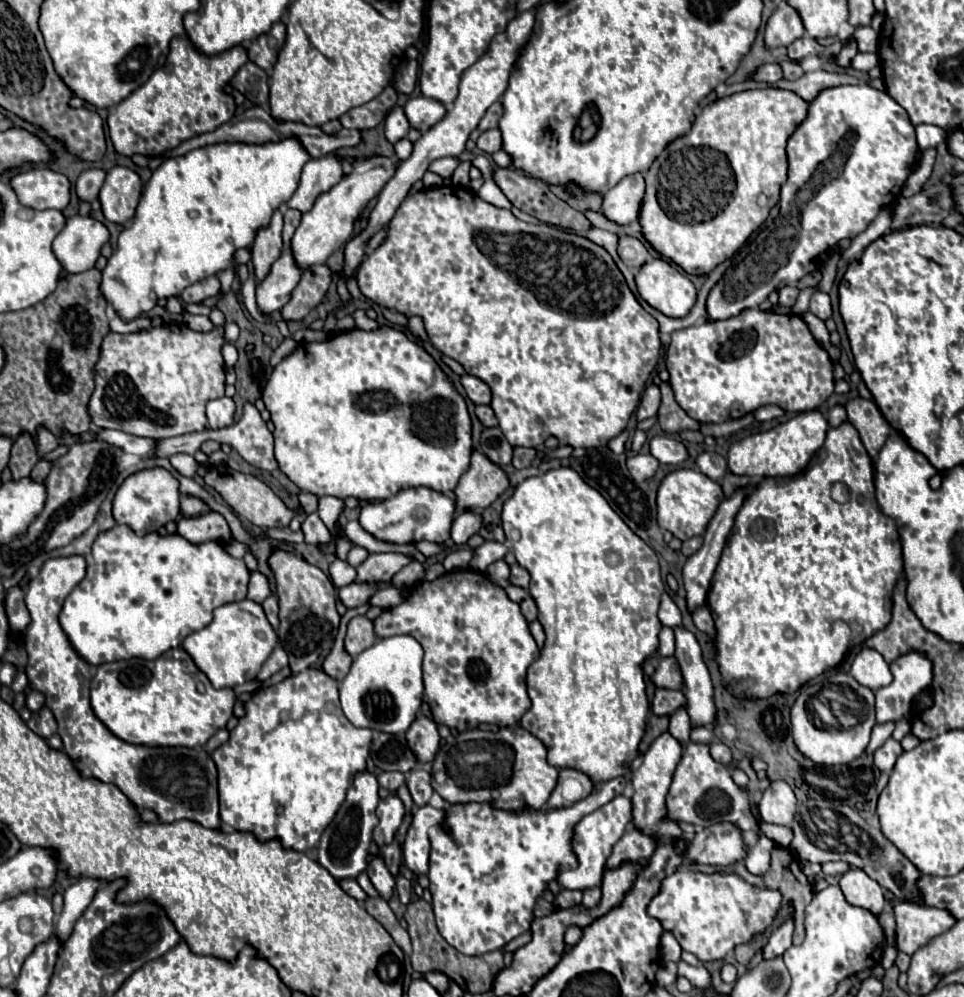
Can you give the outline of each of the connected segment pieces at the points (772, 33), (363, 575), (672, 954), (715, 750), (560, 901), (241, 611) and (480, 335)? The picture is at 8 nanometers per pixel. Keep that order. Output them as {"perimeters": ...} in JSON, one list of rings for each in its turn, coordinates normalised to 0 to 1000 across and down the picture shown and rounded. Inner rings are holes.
{"perimeters":[[[[810,5],[810,9],[806,9],[796,21],[794,47],[796,49],[816,47],[833,35],[835,35],[835,27],[829,13],[818,5]]],[[[385,555],[372,569],[368,585],[401,587],[406,579],[428,561],[416,555]]],[[[688,936],[686,940],[686,958],[690,964],[704,964],[706,962],[706,950],[704,946],[700,944],[698,936]]],[[[748,743],[738,747],[738,759],[744,761],[746,765],[754,765],[754,767],[758,767],[758,751],[756,751],[752,745],[748,745]],[[752,757],[756,757],[756,763],[754,763]]],[[[582,892],[582,896],[576,900],[576,910],[578,912],[590,912],[596,906],[603,906],[603,894],[590,894],[590,892]]],[[[258,601],[229,607],[227,611],[223,611],[221,623],[213,631],[198,635],[190,643],[190,651],[198,657],[204,671],[215,677],[223,691],[244,689],[262,683],[285,647],[287,637],[281,631],[273,609]]],[[[460,186],[453,190],[439,190],[428,196],[424,196],[418,206],[412,210],[410,218],[404,224],[401,230],[401,240],[395,248],[391,248],[385,256],[379,258],[377,266],[372,268],[370,274],[370,284],[374,294],[385,300],[387,304],[414,312],[420,318],[437,318],[441,332],[453,352],[460,356],[476,362],[482,370],[484,376],[497,378],[501,384],[509,388],[511,400],[509,400],[509,410],[518,422],[518,428],[522,430],[522,436],[526,442],[536,448],[557,448],[561,446],[570,436],[578,438],[582,446],[592,446],[594,450],[613,450],[613,448],[626,448],[630,446],[636,438],[640,438],[648,428],[659,412],[663,398],[669,390],[669,384],[675,376],[675,372],[682,366],[684,354],[686,354],[686,342],[684,342],[684,324],[679,318],[675,318],[665,304],[659,300],[655,294],[652,286],[648,284],[646,274],[640,270],[638,262],[634,256],[613,244],[611,240],[588,234],[580,228],[567,226],[567,224],[545,224],[536,220],[528,210],[518,210],[505,202],[501,202],[495,194],[480,190],[480,188],[470,188],[470,186]]]]}

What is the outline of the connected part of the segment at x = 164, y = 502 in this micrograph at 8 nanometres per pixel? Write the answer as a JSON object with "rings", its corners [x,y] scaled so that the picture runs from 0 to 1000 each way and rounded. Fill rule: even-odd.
{"rings":[[[161,468],[138,474],[128,482],[117,501],[117,521],[123,527],[136,529],[140,537],[165,533],[175,523],[182,523],[186,517],[186,482],[177,478],[175,472]]]}

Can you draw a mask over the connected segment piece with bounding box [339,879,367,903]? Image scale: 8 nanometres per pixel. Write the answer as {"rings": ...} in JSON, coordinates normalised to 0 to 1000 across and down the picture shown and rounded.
{"rings":[[[356,882],[356,884],[352,884],[352,888],[354,888],[354,892],[356,892],[358,896],[362,896],[364,900],[368,900],[372,906],[377,906],[377,904],[381,902],[379,894],[372,890],[372,886],[370,886],[368,882]]]}

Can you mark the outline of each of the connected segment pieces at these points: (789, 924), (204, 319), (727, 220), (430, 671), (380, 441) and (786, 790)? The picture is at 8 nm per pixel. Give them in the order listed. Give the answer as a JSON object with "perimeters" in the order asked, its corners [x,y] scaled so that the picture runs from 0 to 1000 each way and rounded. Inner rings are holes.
{"perimeters":[[[[818,908],[818,916],[814,920],[814,924],[810,924],[810,928],[806,932],[802,932],[794,952],[791,952],[791,960],[800,962],[800,960],[806,960],[806,958],[812,958],[814,952],[821,950],[821,938],[823,938],[823,908]]],[[[193,311],[190,312],[190,315],[191,323],[193,324],[193,326],[195,325],[195,328],[197,330],[200,330],[201,332],[216,333],[222,329],[222,326],[218,322],[216,317],[199,316],[193,313]]],[[[814,89],[769,91],[733,105],[713,135],[700,139],[669,172],[671,192],[663,226],[667,238],[688,258],[702,264],[715,276],[733,276],[756,260],[781,232],[796,220],[808,202],[808,190],[816,182],[814,143],[837,115],[837,101]]],[[[482,571],[474,575],[460,575],[451,583],[433,583],[422,595],[422,601],[406,611],[399,611],[389,623],[391,639],[426,637],[439,649],[440,701],[447,709],[449,721],[455,727],[482,733],[495,725],[513,725],[518,729],[534,727],[551,709],[545,689],[547,669],[557,661],[559,649],[549,635],[547,623],[536,605],[532,605],[524,591],[509,587],[501,575]]],[[[395,328],[391,332],[358,332],[352,336],[343,336],[337,344],[316,344],[304,352],[298,360],[294,360],[281,374],[275,392],[273,392],[275,408],[281,414],[281,422],[285,426],[285,458],[289,462],[289,470],[312,490],[318,494],[325,494],[329,498],[345,496],[352,501],[368,498],[374,503],[395,503],[401,498],[408,498],[414,494],[414,490],[422,488],[443,488],[455,494],[470,494],[478,476],[487,468],[487,458],[491,450],[489,442],[489,420],[484,414],[482,400],[472,392],[468,382],[462,378],[462,374],[455,370],[455,366],[447,360],[445,354],[439,352],[437,346],[426,342],[420,334],[408,330],[408,328]]],[[[802,783],[794,793],[787,805],[787,815],[794,825],[802,827],[821,827],[827,811],[827,801],[823,791],[814,783]]]]}

